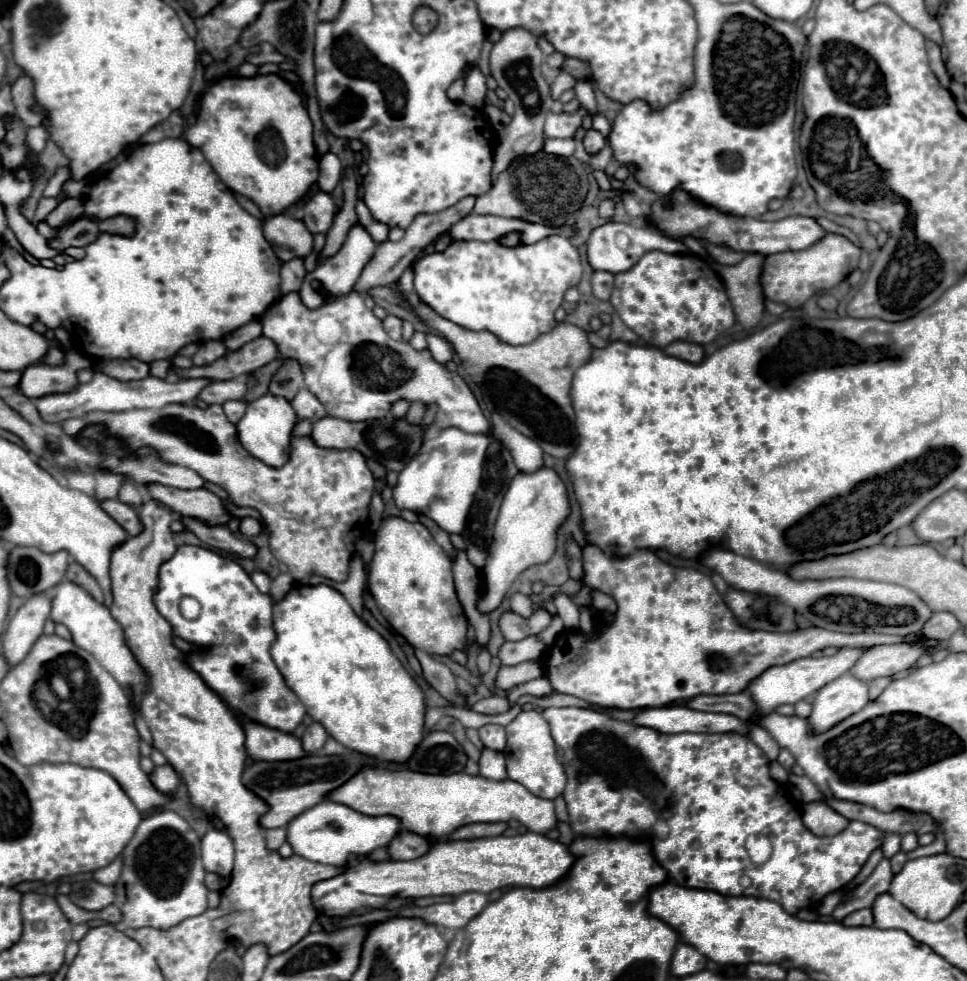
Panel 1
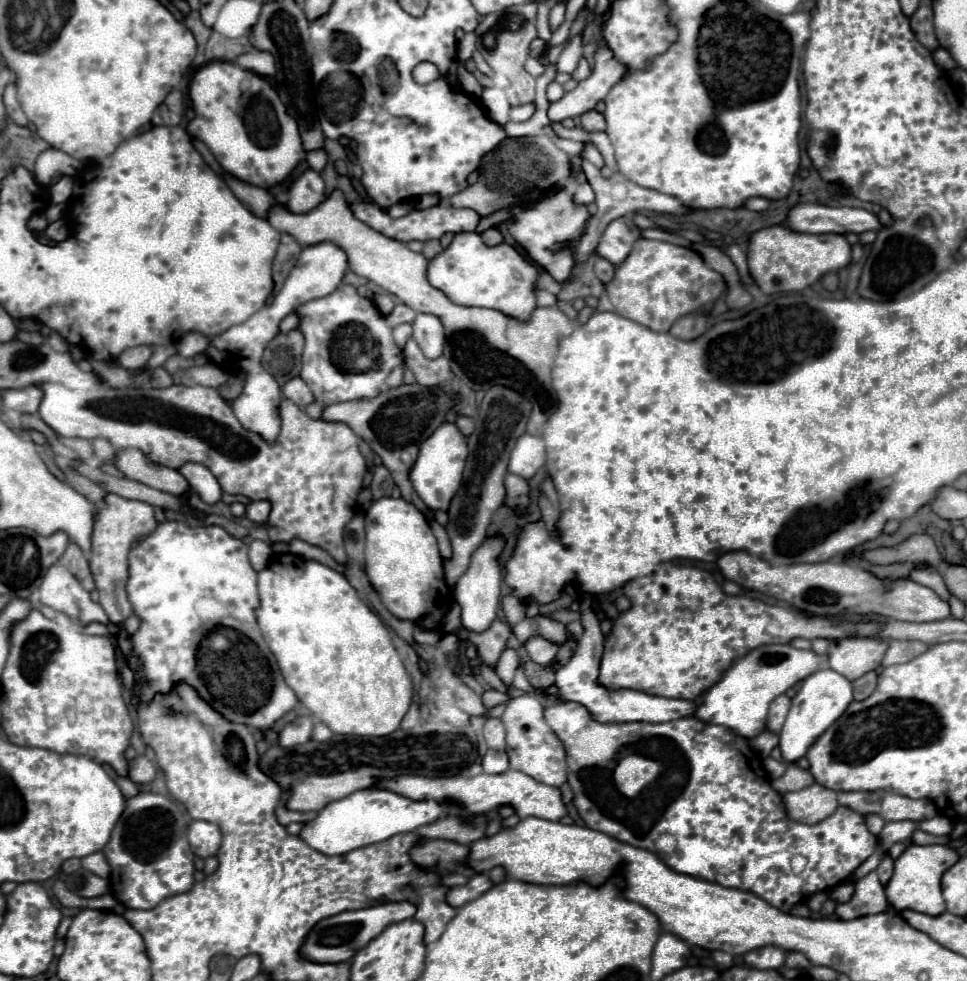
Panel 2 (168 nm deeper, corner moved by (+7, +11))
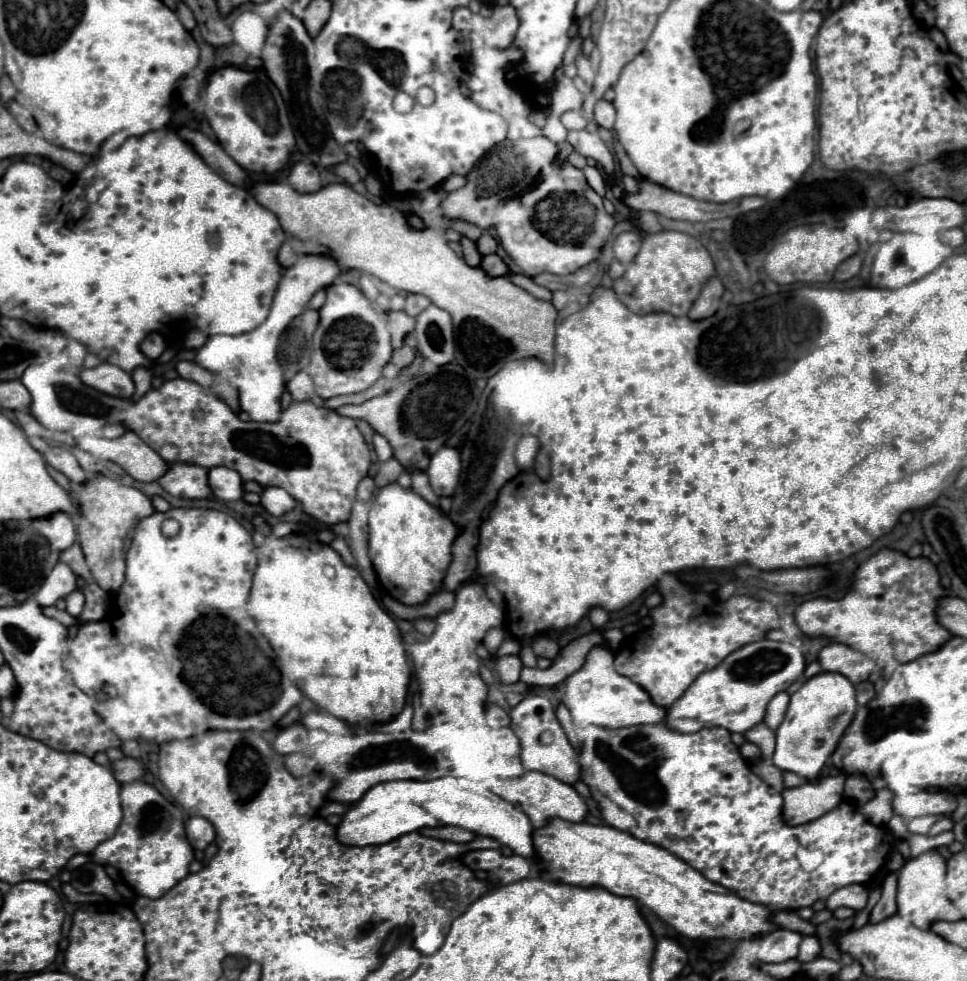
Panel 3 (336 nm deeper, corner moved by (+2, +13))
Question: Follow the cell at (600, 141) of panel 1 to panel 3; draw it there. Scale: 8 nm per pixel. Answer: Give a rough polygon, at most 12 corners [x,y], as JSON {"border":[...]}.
{"border":[[605,99],[595,105],[595,121],[603,129],[613,129],[615,109]]}

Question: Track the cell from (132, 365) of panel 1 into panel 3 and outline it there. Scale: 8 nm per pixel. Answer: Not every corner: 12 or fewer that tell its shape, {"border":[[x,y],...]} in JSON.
{"border":[[159,333],[141,343],[141,353],[147,359],[155,359],[167,347]]}

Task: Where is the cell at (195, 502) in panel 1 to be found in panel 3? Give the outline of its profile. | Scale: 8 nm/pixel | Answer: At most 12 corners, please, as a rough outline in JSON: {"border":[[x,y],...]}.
{"border":[[133,431],[93,439],[99,459],[135,481],[157,481],[169,465]]}

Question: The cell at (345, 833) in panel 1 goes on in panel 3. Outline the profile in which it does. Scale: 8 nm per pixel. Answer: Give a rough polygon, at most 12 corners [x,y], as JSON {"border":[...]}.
{"border":[[457,777],[393,781],[349,805],[337,841],[455,825],[533,857],[529,817]]}

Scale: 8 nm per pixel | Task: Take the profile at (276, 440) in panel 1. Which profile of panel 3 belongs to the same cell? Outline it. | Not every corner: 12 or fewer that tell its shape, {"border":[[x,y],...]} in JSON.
{"border":[[329,255],[285,269],[269,317],[241,335],[215,335],[195,363],[231,367],[241,409],[279,419],[279,335],[341,269]]}

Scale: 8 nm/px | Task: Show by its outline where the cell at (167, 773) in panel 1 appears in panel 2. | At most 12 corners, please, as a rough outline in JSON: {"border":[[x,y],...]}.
{"border":[[146,757],[128,763],[128,779],[150,783],[156,765]]}

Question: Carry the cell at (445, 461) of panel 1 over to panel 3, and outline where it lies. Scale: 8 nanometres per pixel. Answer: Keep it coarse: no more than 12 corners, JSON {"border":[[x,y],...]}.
{"border":[[455,447],[433,455],[427,477],[437,497],[451,497],[461,473]]}

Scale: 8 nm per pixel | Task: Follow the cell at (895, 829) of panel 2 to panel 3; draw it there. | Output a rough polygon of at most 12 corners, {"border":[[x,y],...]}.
{"border":[[915,817],[907,823],[911,833],[927,835],[937,817]]}

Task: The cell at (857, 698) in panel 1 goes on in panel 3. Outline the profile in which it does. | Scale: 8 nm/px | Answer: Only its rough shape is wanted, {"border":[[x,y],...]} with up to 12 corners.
{"border":[[829,671],[791,695],[773,763],[815,781],[857,711]]}

